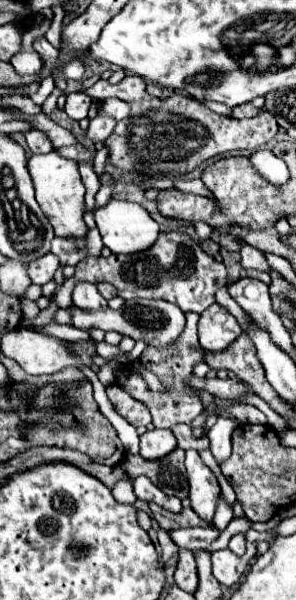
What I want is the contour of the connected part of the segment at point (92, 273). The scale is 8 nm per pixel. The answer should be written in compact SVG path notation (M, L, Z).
M171 230L161 232L159 238L147 250L135 254L111 254L109 258L103 256L89 256L81 260L75 268L75 274L64 281L61 288L56 290L54 300L59 308L71 305L71 292L75 284L89 282L109 282L117 288L117 296L123 300L131 298L161 298L167 302L177 304L183 312L203 312L209 304L215 302L217 288L225 286L227 268L223 262L213 260L199 242L195 242L187 232Z

